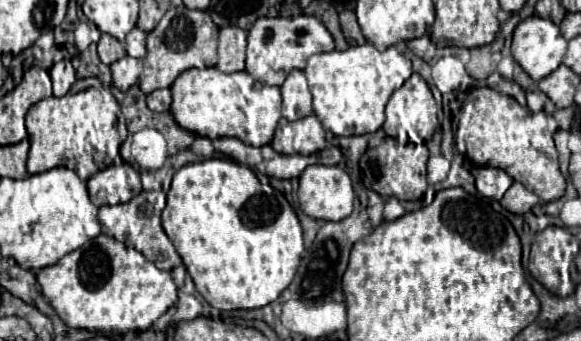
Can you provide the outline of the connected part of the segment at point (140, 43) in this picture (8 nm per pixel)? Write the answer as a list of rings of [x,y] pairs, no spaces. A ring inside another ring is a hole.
[[[134,27],[124,39],[124,49],[130,57],[144,57],[146,55],[146,33]]]

